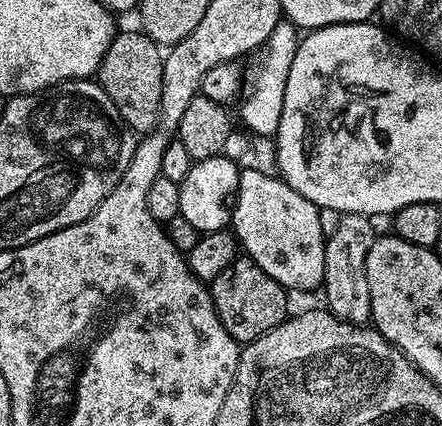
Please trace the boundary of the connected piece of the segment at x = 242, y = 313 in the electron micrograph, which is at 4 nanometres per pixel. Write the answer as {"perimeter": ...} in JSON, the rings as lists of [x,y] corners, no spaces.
{"perimeter":[[[247,256],[237,257],[231,266],[222,268],[218,276],[210,284],[212,303],[218,312],[218,320],[230,332],[232,339],[238,343],[253,342],[258,336],[270,332],[278,324],[289,317],[289,291],[278,284],[258,264],[254,264]]]}

